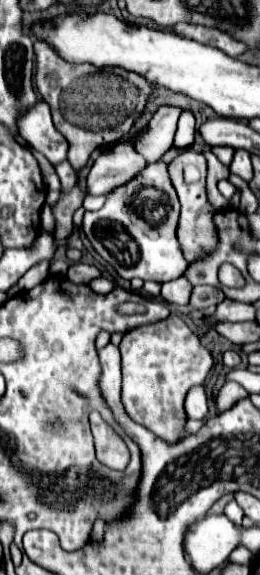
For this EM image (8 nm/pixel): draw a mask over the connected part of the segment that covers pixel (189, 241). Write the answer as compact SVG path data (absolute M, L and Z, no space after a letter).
M185 151L183 155L179 155L177 159L173 159L169 163L169 175L177 189L179 201L181 201L181 219L179 219L177 237L181 241L185 259L189 263L193 263L195 259L199 259L203 255L203 251L211 251L217 245L217 233L215 233L215 225L213 225L215 209L207 201L207 191L205 191L205 175L207 175L205 155L197 153L197 151Z

